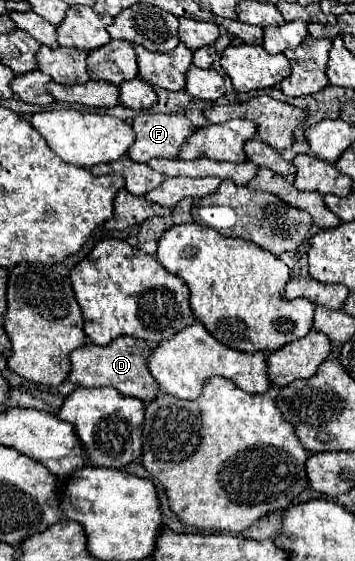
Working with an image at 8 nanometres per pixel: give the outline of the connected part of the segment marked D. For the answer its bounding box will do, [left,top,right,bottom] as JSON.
[68,336,160,404]

